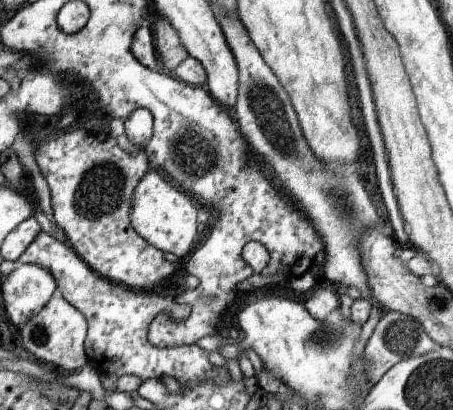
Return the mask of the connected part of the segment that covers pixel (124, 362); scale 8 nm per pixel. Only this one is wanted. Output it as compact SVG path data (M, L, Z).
M43 230L26 248L18 262L48 269L63 299L86 317L86 360L99 374L116 374L118 377L133 374L142 381L172 376L188 389L204 383L225 385L231 380L228 369L224 365L214 365L208 357L209 352L204 348L197 345L156 348L148 340L149 326L160 312L166 311L167 315L177 321L183 321L190 314L190 306L179 305L175 301L174 292L160 294L114 284L88 267L70 244L58 241Z

